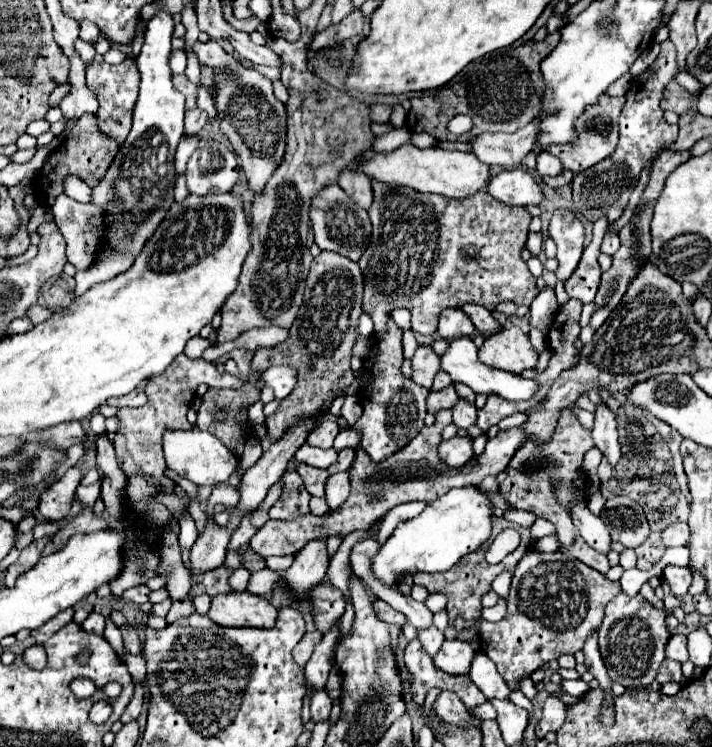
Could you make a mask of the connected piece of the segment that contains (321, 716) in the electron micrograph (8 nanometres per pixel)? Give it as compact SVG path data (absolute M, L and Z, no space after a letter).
M319 690L311 698L311 720L313 724L325 722L329 718L329 712L333 708L333 700L327 696L325 690Z

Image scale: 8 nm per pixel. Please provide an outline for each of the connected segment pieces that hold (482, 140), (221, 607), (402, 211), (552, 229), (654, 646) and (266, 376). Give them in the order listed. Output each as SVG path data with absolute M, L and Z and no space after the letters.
M537 122L513 134L479 134L473 140L473 154L485 164L501 164L503 168L517 168L521 160L533 150L537 136Z
M231 590L227 594L217 594L211 600L209 618L221 626L273 628L277 608L257 594Z
M373 182L373 194L375 194L375 200L373 200L373 204L369 208L369 218L373 222L373 236L371 236L369 248L365 250L365 254L359 260L359 266L361 266L363 278L365 278L363 312L371 314L371 318L375 322L375 332L377 334L383 332L385 322L387 322L387 316L395 308L409 308L409 312L413 314L413 332L423 334L423 336L431 336L437 330L439 314L445 308L461 308L467 302L471 302L471 304L485 306L487 310L495 310L501 302L507 302L507 300L515 302L517 306L521 306L521 304L529 306L535 300L535 296L539 294L539 290L535 286L533 274L527 270L527 264L521 260L521 250L523 250L523 246L527 242L529 222L531 222L531 214L523 206L507 206L507 204L501 204L501 202L497 202L495 198L491 198L483 190L479 194L475 194L475 196L471 196L471 198L461 198L459 200L459 198L443 198L441 194L421 194L421 192L415 192L415 190L409 190L409 188L395 188L395 186L387 186L387 184Z
M557 208L549 224L549 236L557 244L557 280L565 282L577 268L583 252L583 224L567 208Z
M623 590L607 604L605 608L605 618L603 618L603 624L599 626L597 630L597 636L599 636L599 652L601 652L601 658L609 670L609 676L613 682L619 682L623 684L627 690L639 690L639 688L649 688L651 682L655 680L657 676L657 670L665 658L665 644L671 636L671 632L665 628L665 610L659 610L655 608L653 604L649 604L641 594L629 598Z
M271 366L269 370L261 372L261 382L269 388L273 388L275 392L275 398L285 398L293 386L295 386L295 370L289 368L289 366Z

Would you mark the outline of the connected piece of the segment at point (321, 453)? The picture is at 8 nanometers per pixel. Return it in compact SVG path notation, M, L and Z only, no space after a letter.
M303 444L297 452L295 452L295 458L299 462L305 462L309 466L315 466L315 468L329 468L335 460L337 460L337 452L333 448L317 448L317 446L307 446Z

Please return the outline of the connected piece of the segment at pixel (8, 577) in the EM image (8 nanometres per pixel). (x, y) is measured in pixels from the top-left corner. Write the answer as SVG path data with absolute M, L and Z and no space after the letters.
M31 544L29 548L25 548L25 550L21 552L21 556L17 558L17 562L13 562L13 564L7 568L7 572L5 572L5 586L13 586L15 580L17 580L21 574L25 574L27 570L31 570L31 568L37 564L39 556L41 556L41 548L39 548L39 546Z

